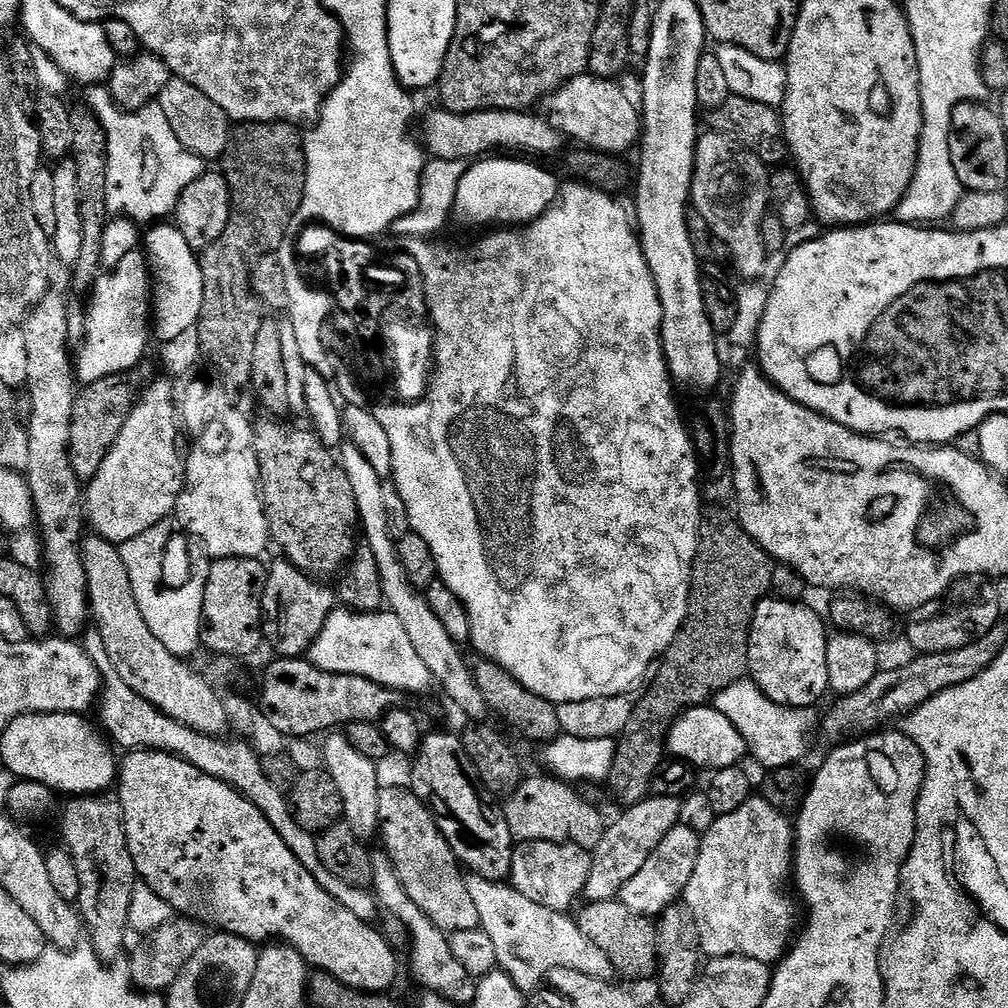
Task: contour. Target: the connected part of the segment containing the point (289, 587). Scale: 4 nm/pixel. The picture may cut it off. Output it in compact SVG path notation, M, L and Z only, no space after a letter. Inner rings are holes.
M277 558L273 564L267 565L268 577L264 587L264 597L262 598L262 636L270 647L276 651L275 655L280 658L300 658L311 649L312 643L318 638L322 626L326 624L326 618L336 611L338 607L338 597L331 587L323 588L319 579L313 578L308 573L302 571L298 566L294 566L288 560Z

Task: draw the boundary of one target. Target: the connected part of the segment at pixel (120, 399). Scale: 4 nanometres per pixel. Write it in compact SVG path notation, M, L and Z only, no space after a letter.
M124 376L102 378L93 384L83 385L77 391L74 402L74 418L70 422L70 446L68 457L74 474L82 482L90 481L94 474L110 454L114 442L118 442L118 434L122 434L122 426L126 426L126 418L132 413L134 395Z

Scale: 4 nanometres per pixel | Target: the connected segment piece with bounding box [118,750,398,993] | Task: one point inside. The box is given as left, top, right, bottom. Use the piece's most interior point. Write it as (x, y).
(202, 846)

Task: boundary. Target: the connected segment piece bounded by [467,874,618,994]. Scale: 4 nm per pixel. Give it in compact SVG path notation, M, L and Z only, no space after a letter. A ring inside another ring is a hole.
M475 874L469 875L467 882L470 898L474 898L474 906L478 906L480 927L494 941L499 971L506 973L520 992L531 994L537 991L538 986L545 983L548 973L556 968L578 970L590 978L609 982L617 979L618 973L610 958L582 934L579 923L573 917L571 920L571 915L530 902L526 894L508 882L487 880Z

